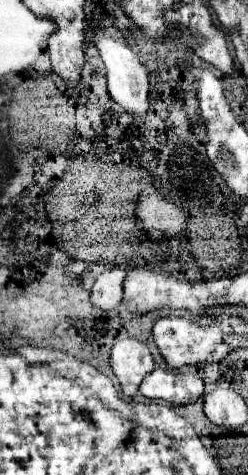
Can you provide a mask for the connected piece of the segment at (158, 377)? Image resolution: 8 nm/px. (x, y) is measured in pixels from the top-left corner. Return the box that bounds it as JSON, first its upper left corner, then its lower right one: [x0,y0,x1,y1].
[139,368,203,404]

